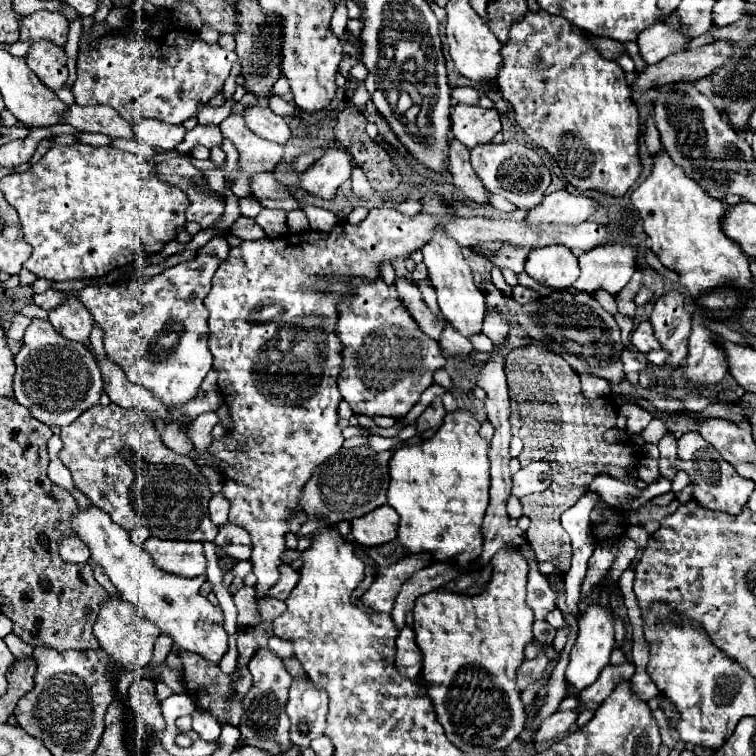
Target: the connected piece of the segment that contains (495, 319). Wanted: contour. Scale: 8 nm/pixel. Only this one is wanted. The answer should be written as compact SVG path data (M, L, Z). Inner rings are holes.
M486 314L482 330L486 336L490 336L490 340L494 344L502 344L508 334L508 324L500 318L500 314Z

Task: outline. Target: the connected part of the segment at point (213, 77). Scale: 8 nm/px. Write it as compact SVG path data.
M146 20L140 28L124 30L114 36L104 36L96 50L86 54L78 54L76 60L76 82L72 86L76 104L106 104L112 106L122 118L130 124L142 118L158 118L170 124L182 124L190 116L196 116L196 108L200 102L208 102L228 78L232 66L240 62L236 52L228 52L218 44L206 44L198 32L182 28L170 22L152 22Z

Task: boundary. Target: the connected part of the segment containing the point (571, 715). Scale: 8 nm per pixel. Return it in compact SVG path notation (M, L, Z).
M564 710L564 712L554 712L550 718L546 718L540 726L540 730L534 734L534 744L540 744L540 742L552 742L552 740L558 740L562 738L570 726L574 726L576 722L576 712L572 710Z

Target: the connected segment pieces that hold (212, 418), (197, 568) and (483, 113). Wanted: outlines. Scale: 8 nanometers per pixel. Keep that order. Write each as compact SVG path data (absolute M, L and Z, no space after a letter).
M206 412L206 414L200 414L198 418L194 418L192 428L190 428L194 448L202 448L202 446L206 446L208 440L212 440L210 432L216 426L216 422L218 422L218 416L214 412Z
M148 538L144 550L150 554L154 564L170 574L184 578L198 578L206 570L206 558L202 542L180 542Z
M456 104L452 110L452 134L466 148L486 144L500 130L500 116L496 110L484 110L482 106Z

